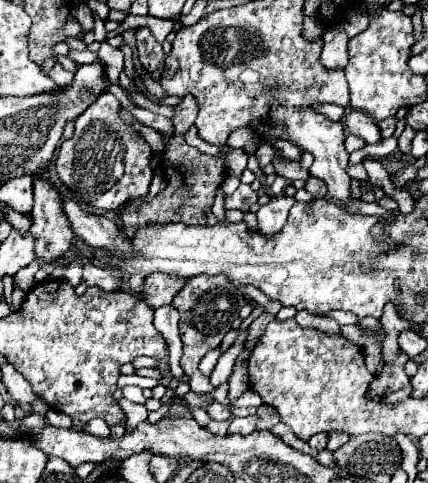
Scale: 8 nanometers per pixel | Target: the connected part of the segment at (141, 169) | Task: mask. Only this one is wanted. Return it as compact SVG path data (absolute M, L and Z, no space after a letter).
M103 92L103 96L99 96L91 108L75 120L75 134L61 144L55 162L61 182L73 192L73 196L103 212L115 212L125 202L145 196L153 174L149 166L153 150L119 118L117 108L119 100L113 94Z

